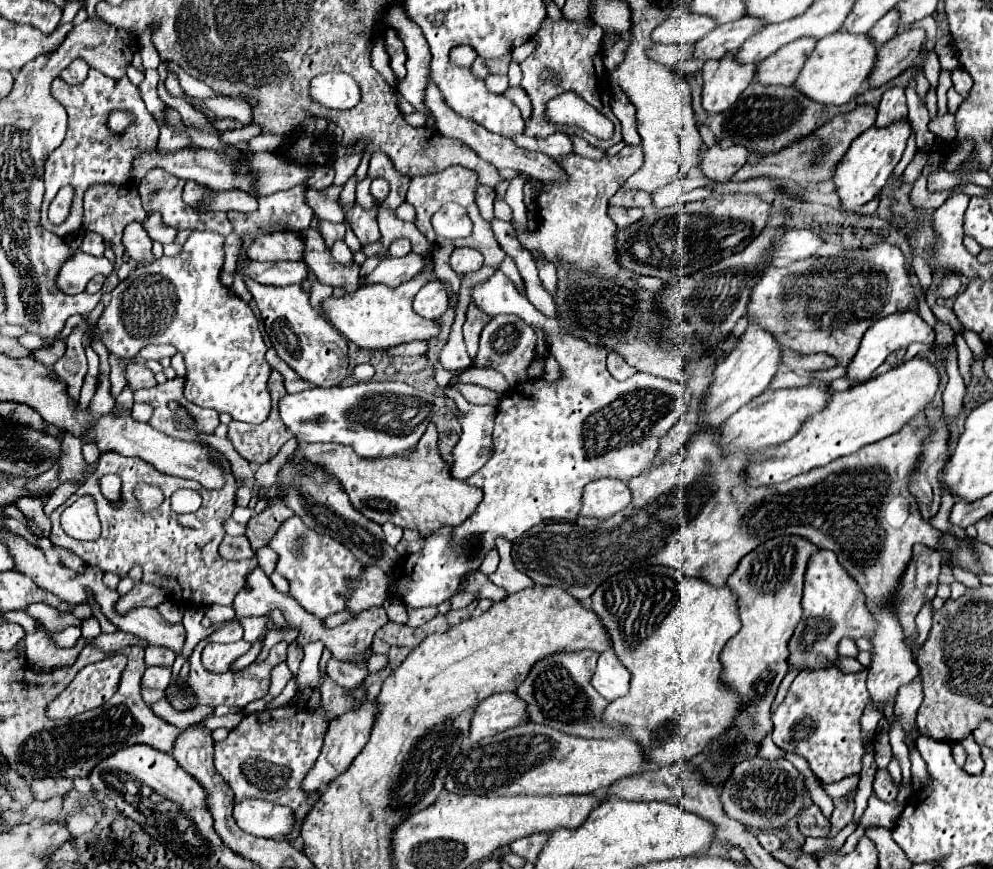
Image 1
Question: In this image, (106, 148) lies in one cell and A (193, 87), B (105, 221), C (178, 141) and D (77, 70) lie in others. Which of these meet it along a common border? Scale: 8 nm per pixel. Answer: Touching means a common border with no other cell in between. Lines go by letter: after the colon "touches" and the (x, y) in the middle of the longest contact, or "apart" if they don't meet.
A: apart
B: touches (88, 189)
C: touches (158, 137)
D: touches (75, 83)

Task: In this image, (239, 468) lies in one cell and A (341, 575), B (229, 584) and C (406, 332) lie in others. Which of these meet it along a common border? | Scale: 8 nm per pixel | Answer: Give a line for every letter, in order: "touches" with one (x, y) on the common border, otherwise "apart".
A: apart
B: touches (235, 478)
C: apart

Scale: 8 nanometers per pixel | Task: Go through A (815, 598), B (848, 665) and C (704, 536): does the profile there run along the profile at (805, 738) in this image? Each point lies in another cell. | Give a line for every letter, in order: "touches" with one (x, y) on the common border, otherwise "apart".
A: touches (816, 669)
B: touches (848, 673)
C: touches (865, 684)

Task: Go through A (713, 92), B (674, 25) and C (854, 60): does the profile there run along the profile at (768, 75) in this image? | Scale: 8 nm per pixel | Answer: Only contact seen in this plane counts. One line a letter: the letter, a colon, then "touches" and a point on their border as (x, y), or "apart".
A: touches (755, 72)
B: apart
C: touches (804, 62)

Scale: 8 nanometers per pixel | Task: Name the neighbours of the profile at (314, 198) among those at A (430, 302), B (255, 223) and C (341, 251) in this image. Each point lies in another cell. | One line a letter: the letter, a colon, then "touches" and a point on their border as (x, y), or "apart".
A: apart
B: touches (308, 203)
C: apart

